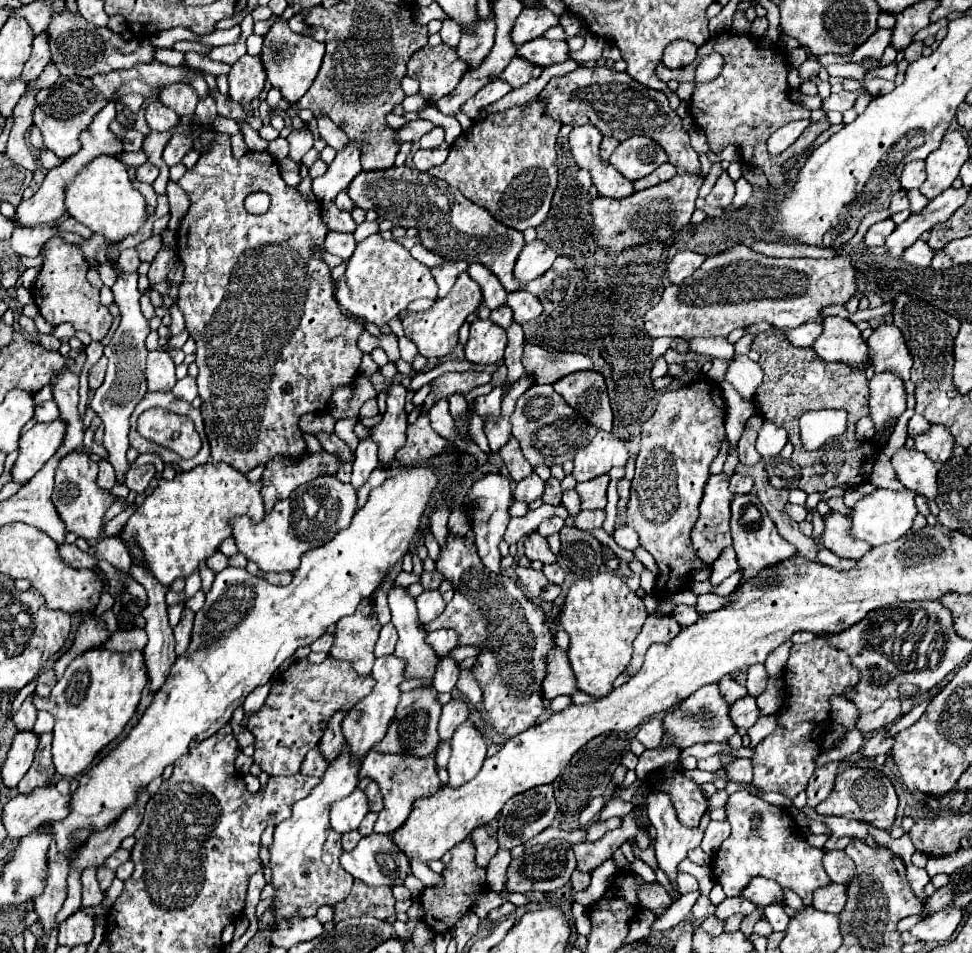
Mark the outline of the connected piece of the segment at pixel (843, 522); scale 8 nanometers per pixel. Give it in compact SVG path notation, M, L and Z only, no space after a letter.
M830 511L828 515L822 517L824 521L824 531L818 537L818 545L830 549L838 557L846 559L860 559L864 553L868 553L872 547L868 543L852 539L848 535L848 517L836 511Z

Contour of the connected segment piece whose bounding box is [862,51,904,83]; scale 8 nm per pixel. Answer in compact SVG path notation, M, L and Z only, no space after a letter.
M899 51L898 53L894 63L880 69L870 70L862 82L866 83L876 77L894 81L898 72L898 63L904 59L904 52Z

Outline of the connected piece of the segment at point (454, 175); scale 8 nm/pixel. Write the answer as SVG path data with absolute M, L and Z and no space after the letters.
M532 99L524 107L494 113L474 123L454 141L446 163L428 173L458 187L466 199L486 207L506 227L518 231L536 227L546 219L558 185L554 145L560 127L558 121L544 115L544 105Z

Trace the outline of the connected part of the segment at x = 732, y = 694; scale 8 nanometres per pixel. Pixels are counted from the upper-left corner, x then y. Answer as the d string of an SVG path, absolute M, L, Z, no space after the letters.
M730 675L724 677L724 679L720 679L718 683L720 683L720 691L724 691L724 697L726 697L730 703L734 703L736 699L740 699L740 697L744 697L744 695L748 693L746 687L740 685L736 679L732 679Z

